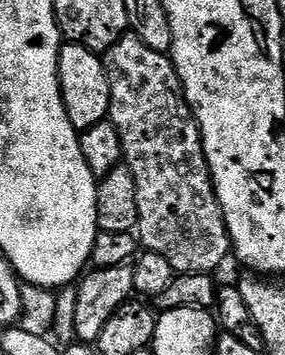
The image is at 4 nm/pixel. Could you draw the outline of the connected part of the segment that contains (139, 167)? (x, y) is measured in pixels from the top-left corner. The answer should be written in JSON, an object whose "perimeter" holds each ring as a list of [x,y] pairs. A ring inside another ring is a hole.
{"perimeter":[[[130,32],[123,35],[117,44],[113,44],[106,54],[102,55],[103,63],[109,76],[109,88],[111,89],[111,112],[109,121],[117,128],[117,136],[121,136],[121,148],[123,149],[123,162],[133,172],[133,180],[137,180],[137,212],[139,213],[139,225],[137,237],[144,251],[165,256],[169,264],[173,264],[176,275],[180,274],[211,274],[226,260],[227,254],[232,253],[231,237],[225,224],[225,216],[221,204],[215,195],[215,186],[211,182],[211,169],[207,163],[207,157],[203,151],[203,137],[199,131],[199,121],[191,110],[191,105],[183,95],[183,85],[175,71],[175,64],[168,55],[161,52],[153,52],[149,44],[145,44],[135,34]]]}

